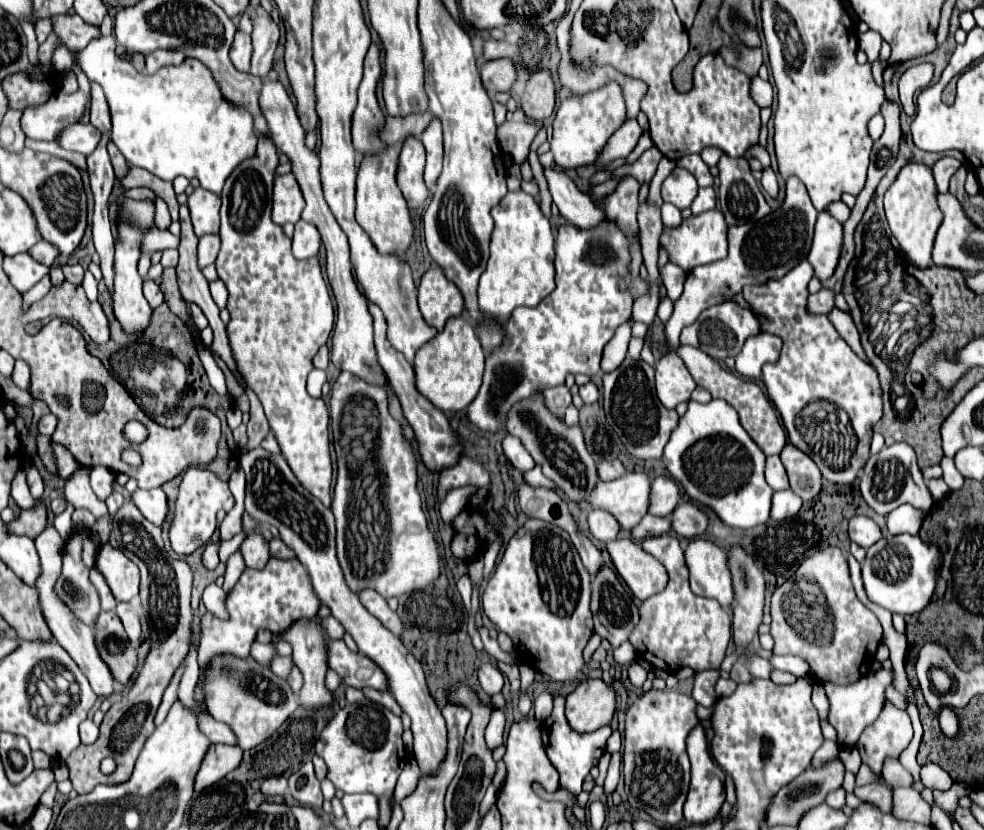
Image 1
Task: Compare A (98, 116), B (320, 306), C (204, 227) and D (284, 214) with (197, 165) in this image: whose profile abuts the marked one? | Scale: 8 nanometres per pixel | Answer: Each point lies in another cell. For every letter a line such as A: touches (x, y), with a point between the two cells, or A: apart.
A: touches (107, 104)
B: touches (239, 164)
C: touches (209, 190)
D: apart

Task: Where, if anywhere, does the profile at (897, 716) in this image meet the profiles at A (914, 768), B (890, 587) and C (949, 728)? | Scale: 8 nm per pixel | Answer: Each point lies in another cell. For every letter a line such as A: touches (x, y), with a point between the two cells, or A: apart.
A: touches (912, 732)
B: apart
C: apart

